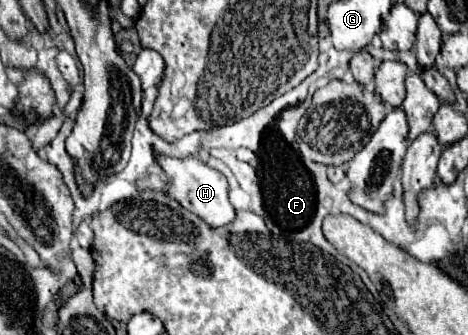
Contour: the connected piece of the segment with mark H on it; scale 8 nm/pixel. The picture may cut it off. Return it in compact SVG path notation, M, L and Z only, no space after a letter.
M155 151L155 159L157 159L159 167L163 169L163 173L169 177L169 183L167 183L169 197L177 199L185 209L189 209L191 213L205 219L211 227L223 227L235 219L235 209L227 197L227 189L229 189L227 179L217 169L211 169L197 157L177 159L177 157L167 157L167 155L161 155Z

